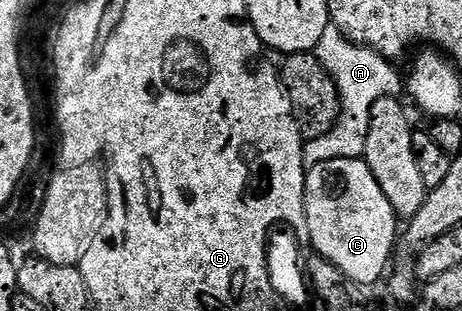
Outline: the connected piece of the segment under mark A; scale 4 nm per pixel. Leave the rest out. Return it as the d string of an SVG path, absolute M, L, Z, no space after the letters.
M331 22L322 34L314 51L316 58L335 80L340 96L340 114L335 124L318 138L309 139L304 146L305 169L312 169L326 160L356 159L364 155L366 138L369 135L370 112L382 98L401 97L404 92L404 78L393 67L389 59L368 46L349 40Z

